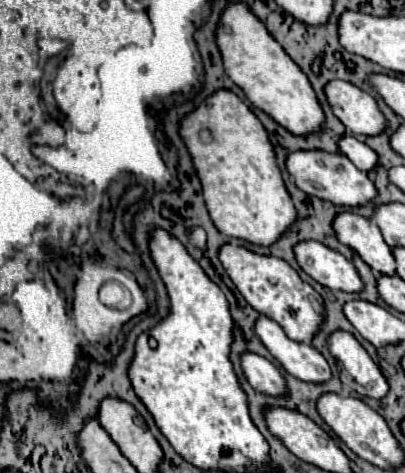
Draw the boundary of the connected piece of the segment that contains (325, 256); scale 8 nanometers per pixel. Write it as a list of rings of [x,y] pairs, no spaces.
[[[302,240],[294,246],[294,256],[300,268],[322,286],[344,292],[362,290],[362,280],[354,264],[346,260],[340,252],[324,246],[322,242]]]

